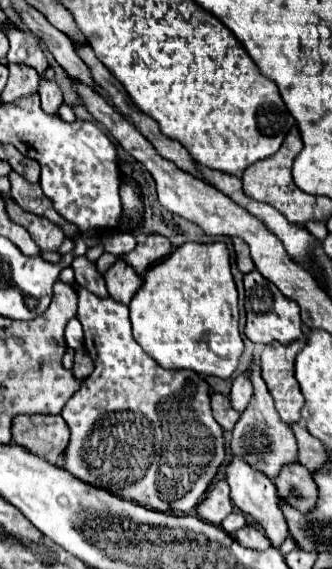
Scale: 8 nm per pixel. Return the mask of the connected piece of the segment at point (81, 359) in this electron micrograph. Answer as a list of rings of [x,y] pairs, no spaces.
[[[83,348],[75,350],[75,364],[73,364],[73,372],[77,372],[81,380],[85,380],[85,378],[91,374],[91,370],[93,370],[93,362],[91,362],[89,354],[87,354]]]

